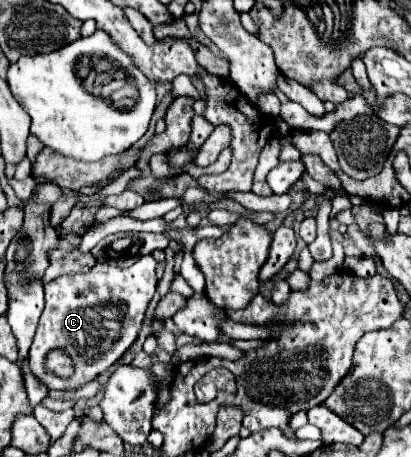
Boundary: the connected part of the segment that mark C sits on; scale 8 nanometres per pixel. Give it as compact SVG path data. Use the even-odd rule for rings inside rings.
M144 255L140 257L132 267L128 269L120 269L116 265L110 263L98 263L94 269L90 269L88 273L68 273L68 275L60 275L54 281L44 285L46 291L46 307L44 313L40 317L38 323L38 331L30 349L30 369L32 373L44 381L48 385L48 389L56 389L56 391L76 391L82 385L90 383L92 379L96 379L100 373L104 373L106 369L110 369L116 361L122 359L122 355L134 345L134 341L138 339L138 333L142 329L144 317L146 317L146 309L150 305L150 299L156 293L156 261L152 255ZM106 305L110 307L126 307L126 311L104 311ZM54 349L62 349L70 355L72 363L74 363L74 375L70 375L68 379L62 379L54 373L46 371L46 355L48 351Z

